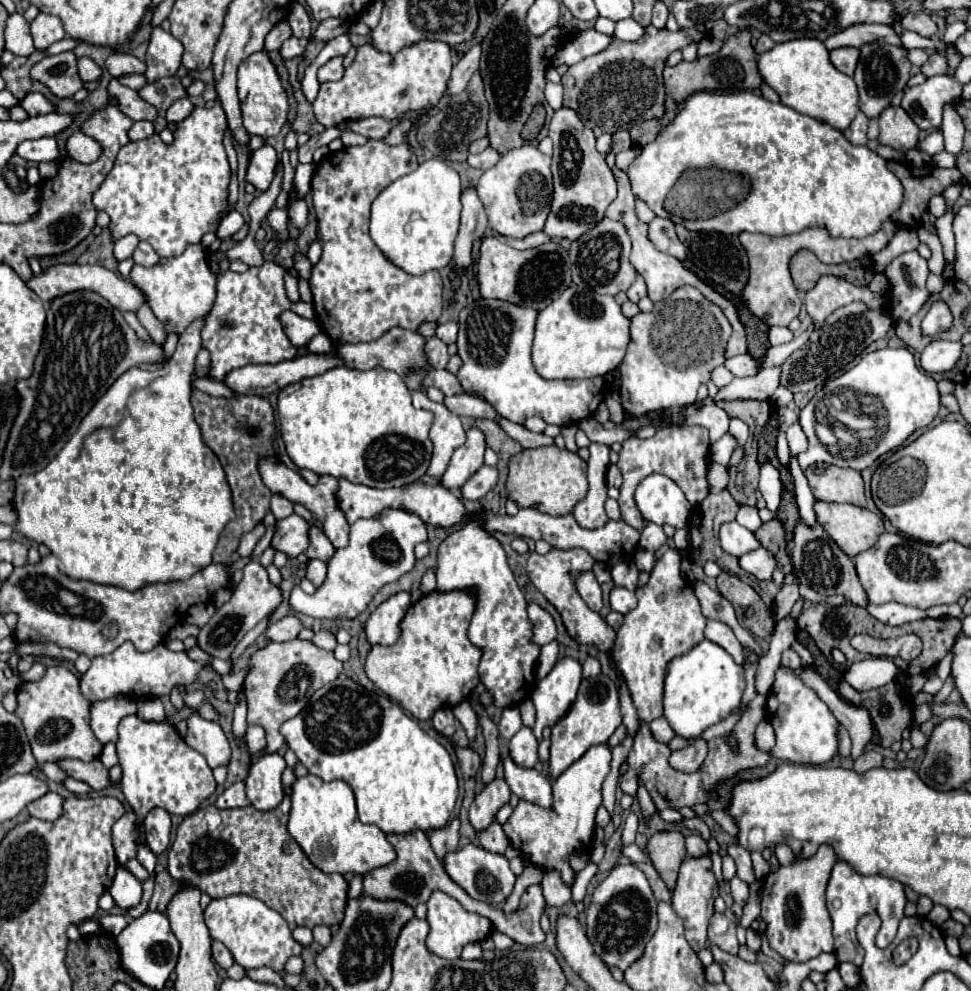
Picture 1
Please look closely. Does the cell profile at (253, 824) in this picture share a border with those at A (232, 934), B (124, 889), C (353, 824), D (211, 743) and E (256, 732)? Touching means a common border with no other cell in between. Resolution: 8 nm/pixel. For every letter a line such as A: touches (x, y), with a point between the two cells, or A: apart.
A: touches (262, 902)
B: apart
C: touches (300, 845)
D: apart
E: apart

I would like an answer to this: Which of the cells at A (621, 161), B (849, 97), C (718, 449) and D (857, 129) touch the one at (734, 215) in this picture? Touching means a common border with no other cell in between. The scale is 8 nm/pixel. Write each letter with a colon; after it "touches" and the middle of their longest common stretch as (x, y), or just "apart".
A: touches (633, 160)
B: touches (810, 116)
C: apart
D: touches (851, 142)

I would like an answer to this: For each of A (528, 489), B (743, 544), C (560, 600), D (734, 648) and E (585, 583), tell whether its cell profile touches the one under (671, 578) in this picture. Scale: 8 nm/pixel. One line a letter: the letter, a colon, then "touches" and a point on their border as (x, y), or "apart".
A: apart
B: apart
C: touches (613, 643)
D: touches (704, 627)
E: apart

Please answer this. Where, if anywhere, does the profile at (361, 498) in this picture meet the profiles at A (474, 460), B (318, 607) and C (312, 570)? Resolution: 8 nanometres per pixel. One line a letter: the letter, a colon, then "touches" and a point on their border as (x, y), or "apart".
A: touches (444, 486)
B: touches (392, 508)
C: apart

